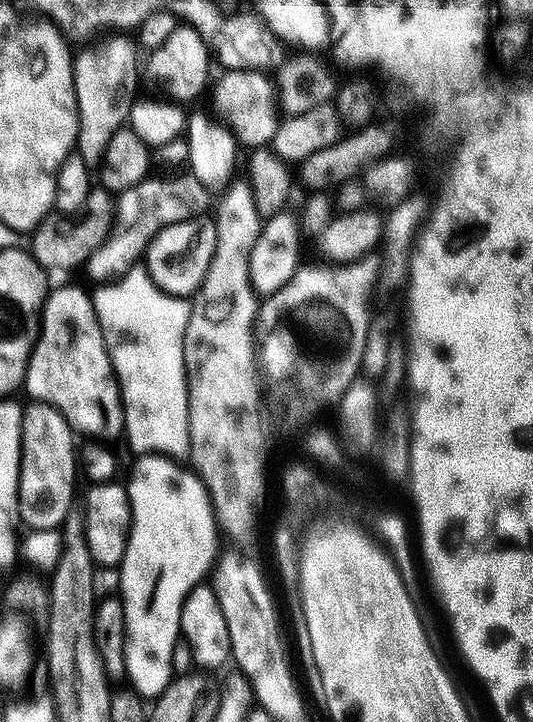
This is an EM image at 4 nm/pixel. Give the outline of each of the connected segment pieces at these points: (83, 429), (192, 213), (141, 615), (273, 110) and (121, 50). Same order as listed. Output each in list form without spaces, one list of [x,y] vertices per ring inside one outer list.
[[[53,287],[49,291],[48,297],[44,300],[44,310],[40,314],[40,336],[36,339],[36,345],[32,347],[32,353],[28,359],[28,373],[24,376],[23,387],[28,388],[28,392],[32,395],[33,401],[41,404],[49,404],[52,408],[57,408],[64,416],[64,421],[71,426],[77,433],[81,432],[81,437],[95,438],[101,442],[112,442],[115,436],[118,438],[124,436],[124,402],[120,398],[120,383],[116,381],[116,371],[112,368],[112,363],[108,357],[108,351],[104,345],[102,338],[102,326],[98,326],[98,318],[96,311],[92,305],[91,295],[80,288],[56,288]]]
[[[181,174],[171,178],[149,178],[138,182],[138,186],[130,186],[130,190],[119,193],[114,200],[112,229],[108,236],[90,254],[86,271],[95,282],[111,282],[119,280],[130,269],[141,263],[147,253],[148,243],[166,226],[193,220],[195,216],[207,213],[209,189],[202,186],[198,178],[191,174]]]
[[[140,454],[135,457],[136,461],[132,464],[132,473],[127,480],[128,497],[132,503],[132,528],[128,531],[128,545],[126,554],[120,561],[120,587],[118,595],[124,601],[124,613],[126,614],[126,670],[128,671],[126,680],[131,691],[145,698],[155,698],[166,690],[166,686],[174,678],[171,666],[171,655],[174,651],[174,644],[181,637],[180,634],[180,615],[182,614],[182,602],[186,594],[194,585],[201,583],[212,570],[218,551],[216,552],[216,532],[218,536],[218,525],[216,522],[216,513],[212,510],[212,501],[208,499],[208,491],[204,489],[204,483],[200,481],[195,471],[189,470],[183,463],[171,460],[169,456],[153,456],[151,454]]]
[[[234,69],[225,71],[225,76],[211,89],[215,115],[221,124],[231,129],[233,136],[245,149],[262,148],[271,145],[278,123],[277,97],[274,84],[263,71]]]
[[[108,36],[105,40],[97,39],[93,48],[84,48],[75,53],[72,62],[74,74],[74,94],[78,109],[78,134],[75,151],[89,166],[99,165],[106,154],[106,145],[120,128],[128,124],[128,115],[136,93],[136,72],[138,76],[138,60],[136,52],[138,44],[128,36]]]

